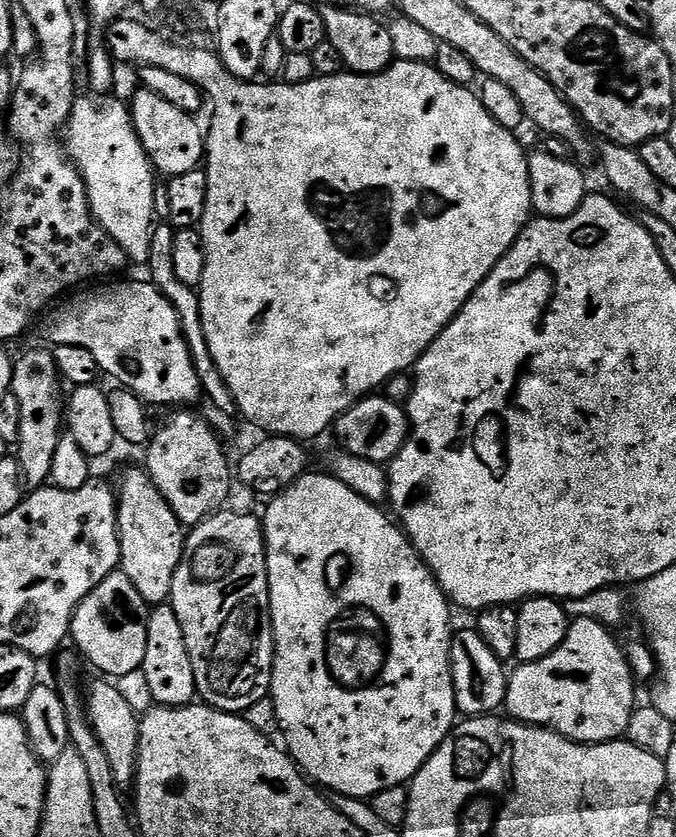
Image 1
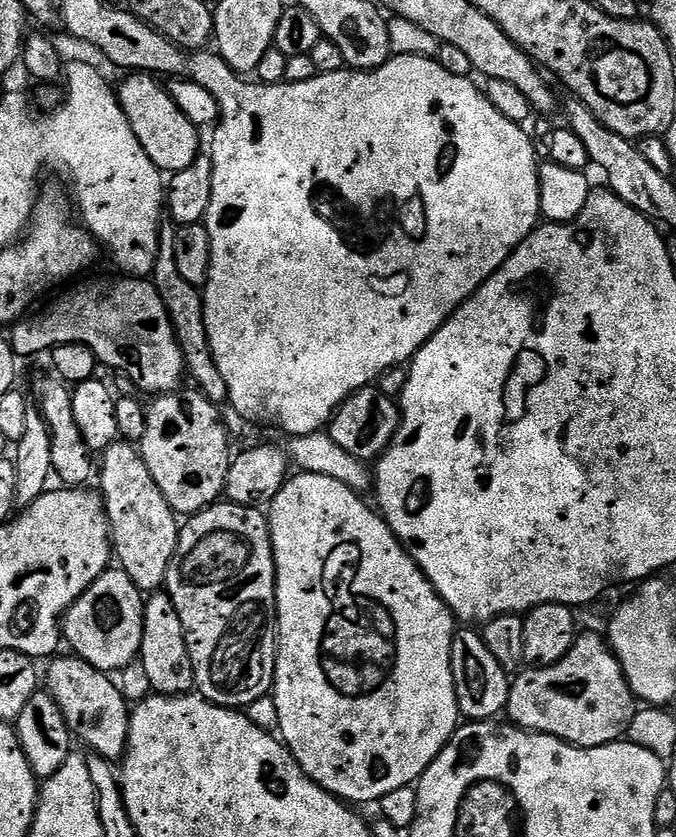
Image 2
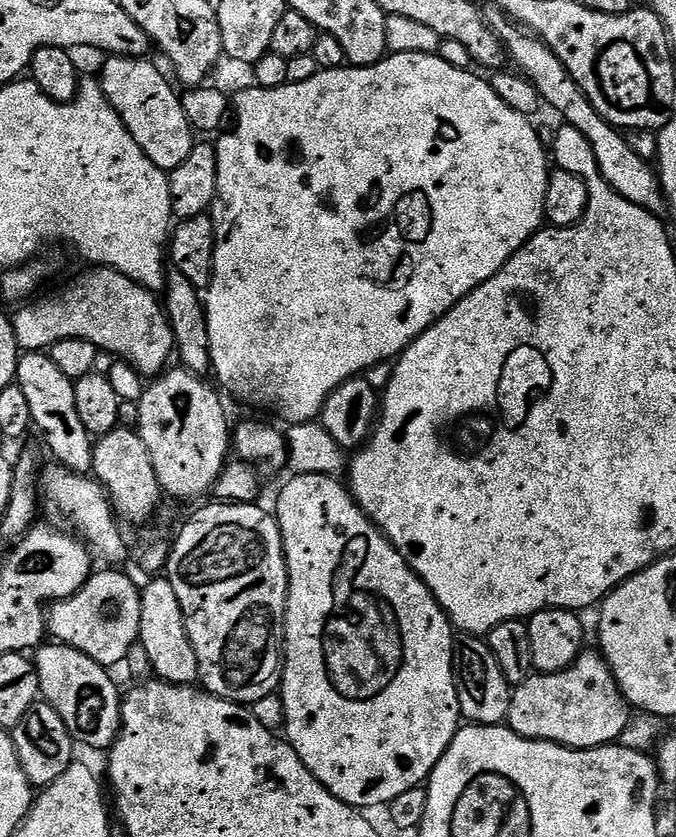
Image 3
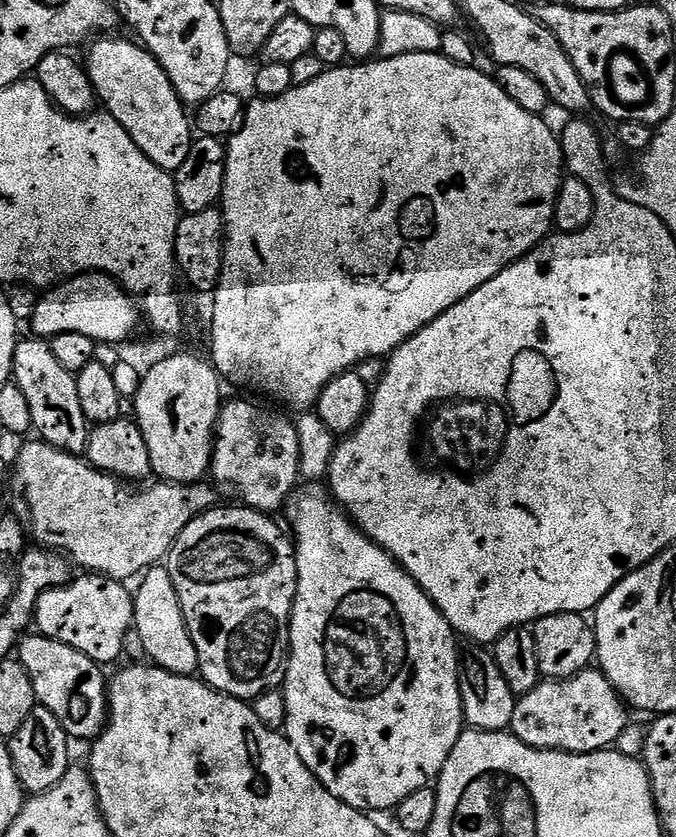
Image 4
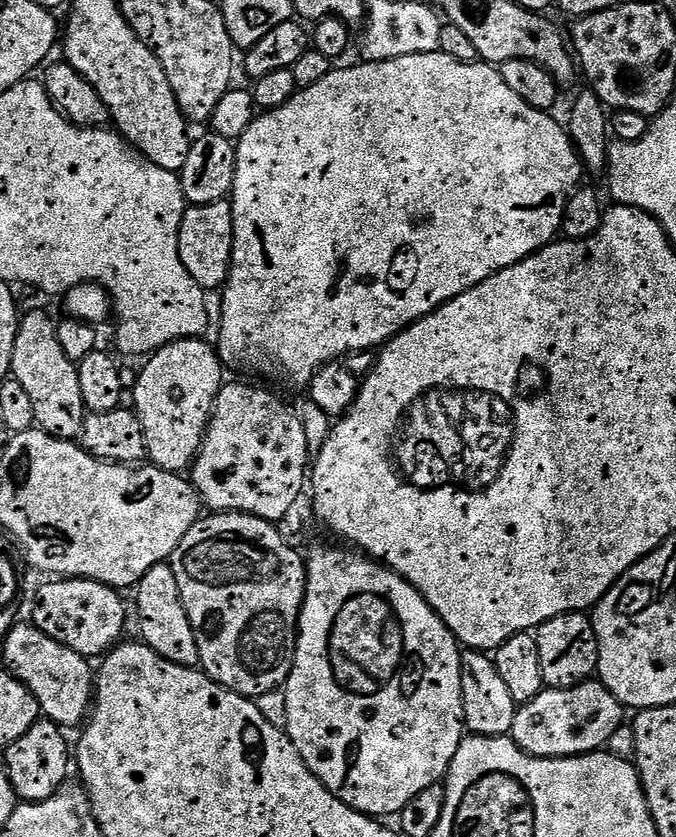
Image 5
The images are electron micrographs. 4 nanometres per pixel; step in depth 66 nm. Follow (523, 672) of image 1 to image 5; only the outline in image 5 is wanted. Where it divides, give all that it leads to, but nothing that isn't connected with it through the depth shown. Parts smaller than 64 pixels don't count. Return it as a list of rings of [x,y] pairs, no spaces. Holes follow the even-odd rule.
[[[589,678],[573,688],[545,687],[534,702],[519,705],[510,735],[512,741],[531,756],[584,756],[587,752],[601,751],[607,745],[614,730],[620,728],[624,715],[624,705],[610,694],[607,686]]]

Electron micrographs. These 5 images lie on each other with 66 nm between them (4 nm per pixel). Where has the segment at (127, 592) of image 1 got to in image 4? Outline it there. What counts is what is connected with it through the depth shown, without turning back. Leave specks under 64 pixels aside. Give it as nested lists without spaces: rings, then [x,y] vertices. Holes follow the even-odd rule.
[[[99,574],[81,576],[84,577],[73,579],[58,588],[48,588],[40,595],[36,600],[34,624],[41,635],[62,641],[86,654],[97,664],[108,666],[108,663],[123,655],[123,644],[129,639],[135,623],[135,597],[123,581]]]

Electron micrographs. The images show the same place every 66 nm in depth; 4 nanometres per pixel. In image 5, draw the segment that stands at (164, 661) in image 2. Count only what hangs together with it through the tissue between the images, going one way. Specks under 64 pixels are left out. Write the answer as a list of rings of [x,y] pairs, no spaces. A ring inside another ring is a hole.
[[[171,563],[154,566],[146,573],[139,584],[135,585],[136,616],[140,619],[139,639],[150,646],[162,658],[187,668],[197,667],[200,663],[198,638],[190,626],[190,618],[180,601],[178,578],[174,578]]]

